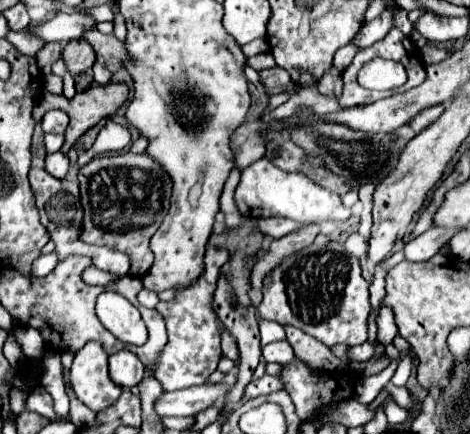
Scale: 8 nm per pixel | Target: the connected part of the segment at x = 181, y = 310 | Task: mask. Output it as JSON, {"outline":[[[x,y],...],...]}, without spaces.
{"outline":[[[210,245],[204,257],[204,273],[192,285],[178,289],[172,301],[168,303],[160,301],[156,305],[156,311],[166,321],[168,343],[160,353],[160,361],[156,361],[152,369],[152,377],[160,381],[164,391],[176,391],[176,389],[192,387],[192,385],[202,385],[218,367],[218,361],[222,357],[220,335],[224,329],[212,309],[212,297],[214,297],[216,281],[220,277],[220,269],[226,261],[228,261],[228,251],[222,247]]]}

